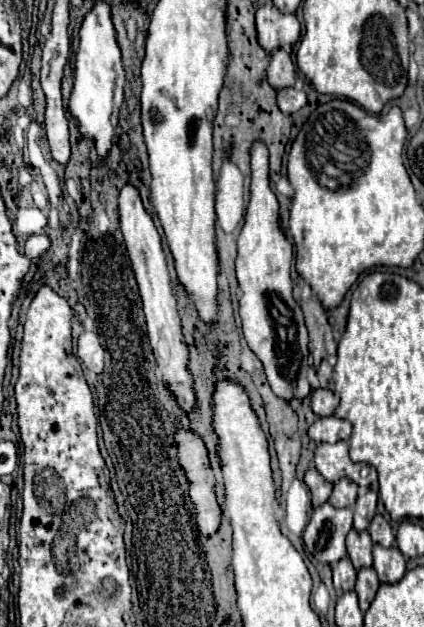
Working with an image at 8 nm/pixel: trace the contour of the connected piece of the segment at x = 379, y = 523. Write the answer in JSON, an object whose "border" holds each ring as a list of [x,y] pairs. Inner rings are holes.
{"border":[[[376,513],[376,517],[372,519],[370,527],[368,527],[368,533],[372,537],[374,543],[382,545],[382,547],[392,547],[394,545],[394,533],[392,533],[392,527],[388,525],[388,521]]]}

